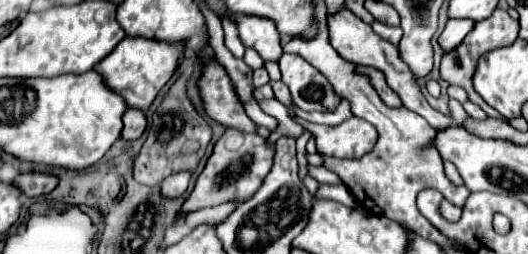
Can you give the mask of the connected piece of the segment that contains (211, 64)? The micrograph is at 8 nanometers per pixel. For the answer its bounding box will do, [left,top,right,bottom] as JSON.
[199,58,255,132]

